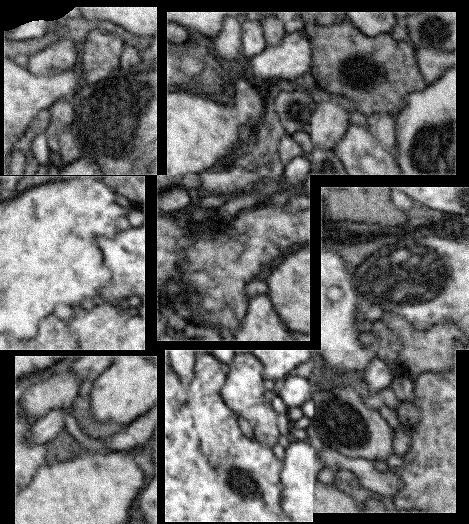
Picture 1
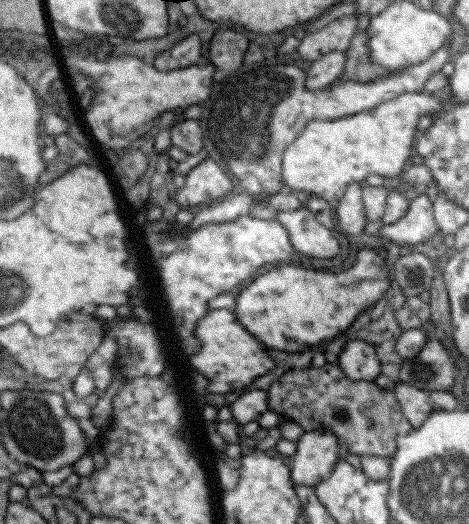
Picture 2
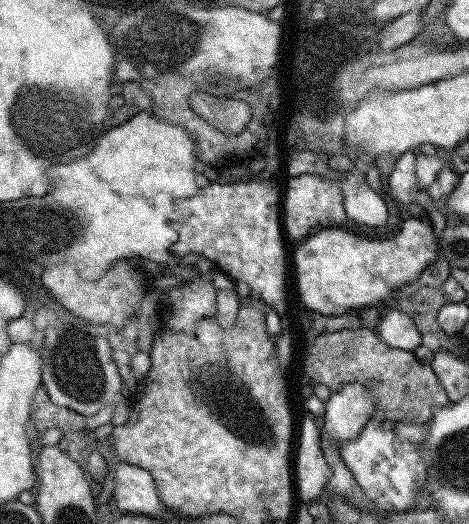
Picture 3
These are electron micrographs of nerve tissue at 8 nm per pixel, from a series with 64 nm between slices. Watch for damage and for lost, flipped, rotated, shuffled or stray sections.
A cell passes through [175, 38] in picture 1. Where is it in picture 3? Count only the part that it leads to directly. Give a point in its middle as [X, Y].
[343, 164]

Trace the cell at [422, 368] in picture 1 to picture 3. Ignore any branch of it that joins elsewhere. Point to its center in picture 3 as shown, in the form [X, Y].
[182, 308]

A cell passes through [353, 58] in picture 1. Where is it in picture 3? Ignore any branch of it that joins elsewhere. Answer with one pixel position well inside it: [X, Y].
[406, 390]

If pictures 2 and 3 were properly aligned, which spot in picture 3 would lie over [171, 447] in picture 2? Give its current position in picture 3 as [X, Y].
[201, 406]

